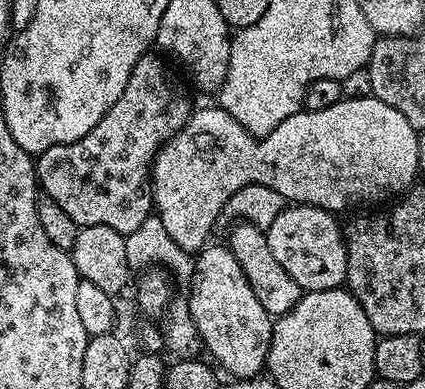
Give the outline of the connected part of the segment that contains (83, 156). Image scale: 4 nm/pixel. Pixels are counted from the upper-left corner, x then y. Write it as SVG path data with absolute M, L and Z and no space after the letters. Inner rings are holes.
M149 51L143 53L134 63L134 71L130 71L130 79L126 79L126 91L118 95L118 103L106 111L102 119L82 139L74 143L66 143L58 147L50 147L45 153L35 158L36 180L39 188L74 223L80 226L101 225L102 227L114 227L114 231L122 234L130 234L138 231L138 227L153 216L152 203L152 161L156 152L168 142L168 140L180 130L194 112L194 104L188 98L186 90L180 86L180 81L168 70L169 62L163 56Z

